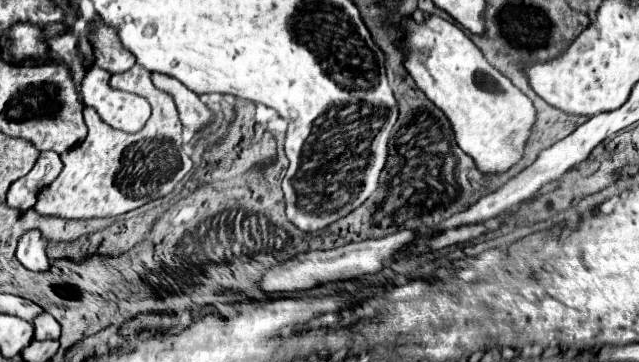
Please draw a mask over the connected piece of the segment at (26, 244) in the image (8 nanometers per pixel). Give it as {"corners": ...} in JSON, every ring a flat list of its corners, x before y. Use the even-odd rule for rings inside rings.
{"corners":[[32,228,26,230,18,240,16,258,30,270,48,270,48,256,46,256,46,240,42,238,40,230]]}

